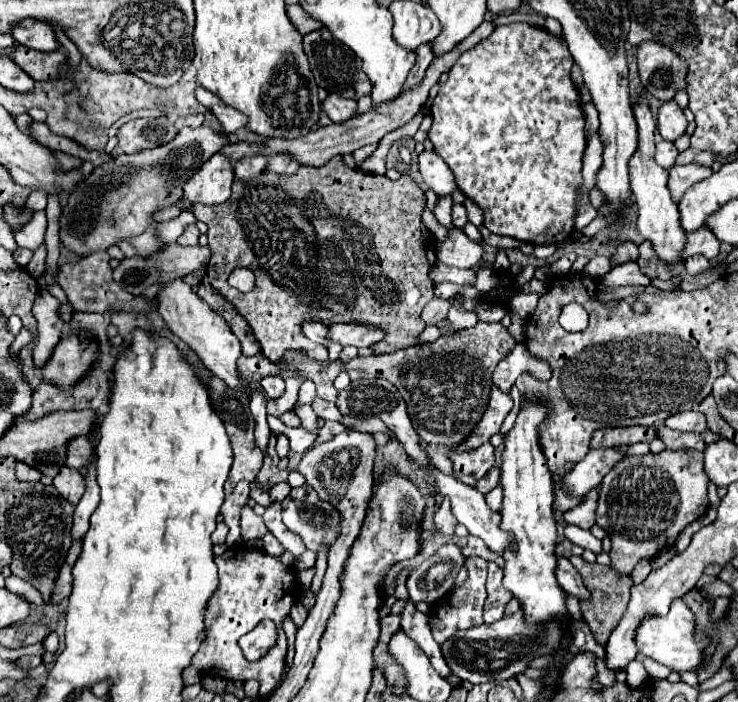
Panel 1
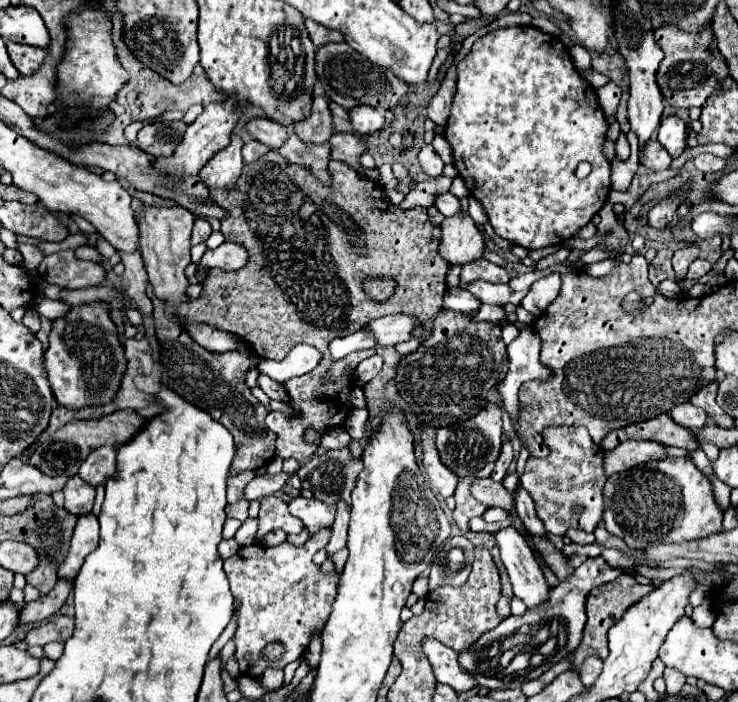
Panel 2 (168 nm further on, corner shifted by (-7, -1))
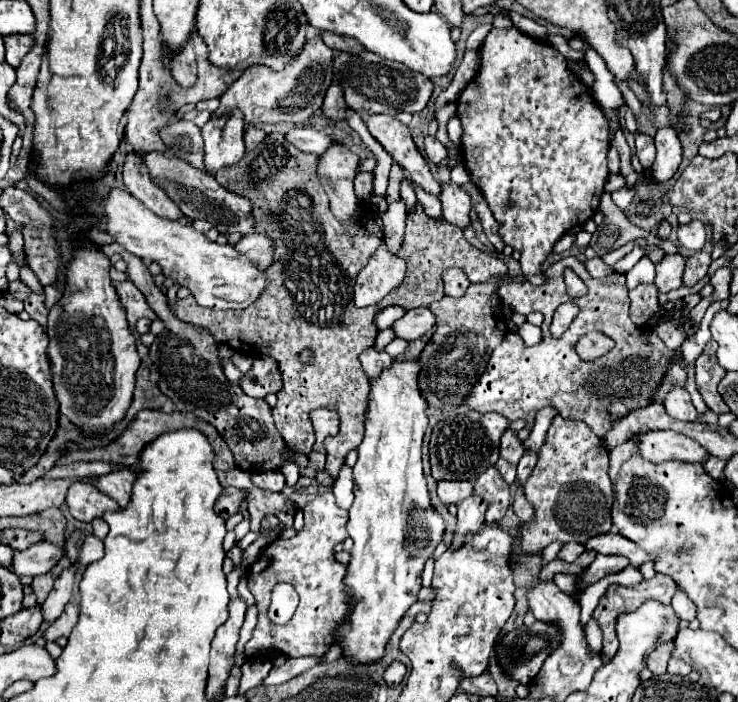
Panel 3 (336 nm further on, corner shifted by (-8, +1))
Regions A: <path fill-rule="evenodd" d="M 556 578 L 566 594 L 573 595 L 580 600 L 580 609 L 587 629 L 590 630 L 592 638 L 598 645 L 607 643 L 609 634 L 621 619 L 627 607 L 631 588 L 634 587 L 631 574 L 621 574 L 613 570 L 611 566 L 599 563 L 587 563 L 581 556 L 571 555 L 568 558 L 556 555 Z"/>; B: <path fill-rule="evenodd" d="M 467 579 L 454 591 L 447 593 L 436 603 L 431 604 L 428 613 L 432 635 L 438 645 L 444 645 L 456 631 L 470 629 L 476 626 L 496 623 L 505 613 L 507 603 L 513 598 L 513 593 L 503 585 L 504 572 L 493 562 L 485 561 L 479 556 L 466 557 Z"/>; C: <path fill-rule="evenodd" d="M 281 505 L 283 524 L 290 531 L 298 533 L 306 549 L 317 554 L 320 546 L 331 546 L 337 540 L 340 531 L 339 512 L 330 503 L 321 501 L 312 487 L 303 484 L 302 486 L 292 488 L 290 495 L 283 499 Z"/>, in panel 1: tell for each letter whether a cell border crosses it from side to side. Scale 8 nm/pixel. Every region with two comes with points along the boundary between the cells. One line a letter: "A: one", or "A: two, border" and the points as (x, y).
A: two, border (568, 557), (589, 595), (586, 599), (580, 600)
B: two, border (488, 562), (485, 578), (486, 596), (483, 604), (484, 623)
C: one

